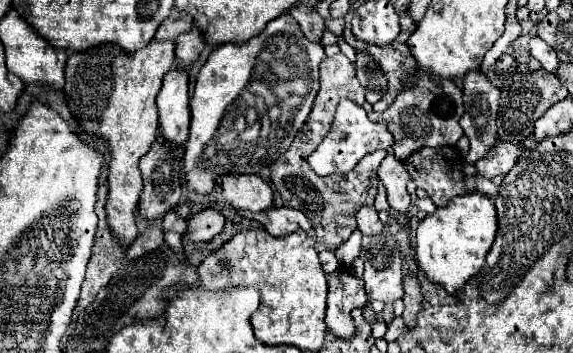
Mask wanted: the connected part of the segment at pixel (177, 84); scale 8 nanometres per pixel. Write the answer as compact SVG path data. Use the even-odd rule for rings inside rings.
M170 69L164 85L156 97L158 105L158 135L166 137L170 145L182 145L188 139L190 107L188 107L188 73L184 69Z

